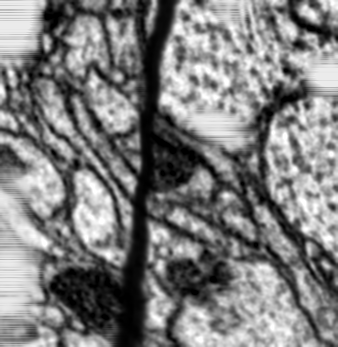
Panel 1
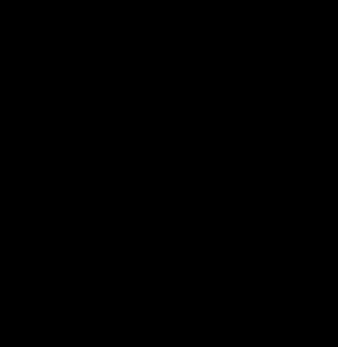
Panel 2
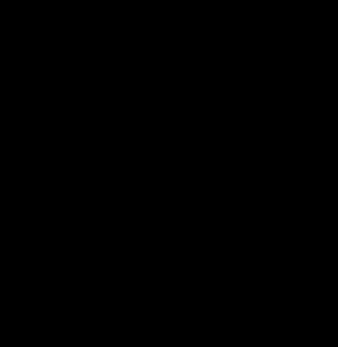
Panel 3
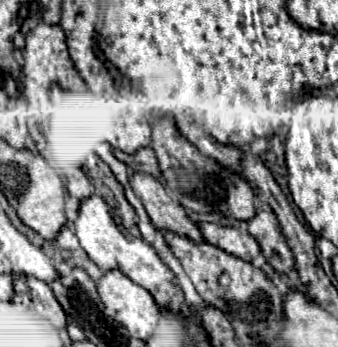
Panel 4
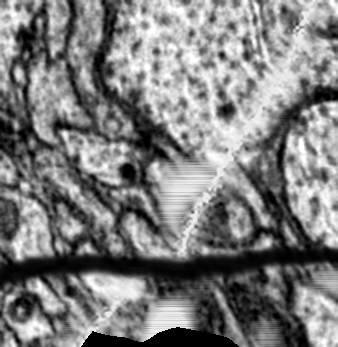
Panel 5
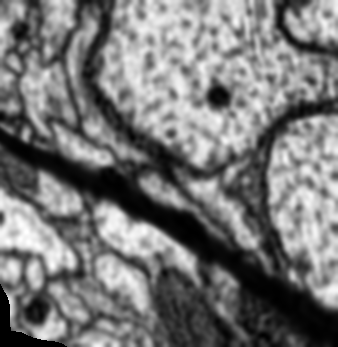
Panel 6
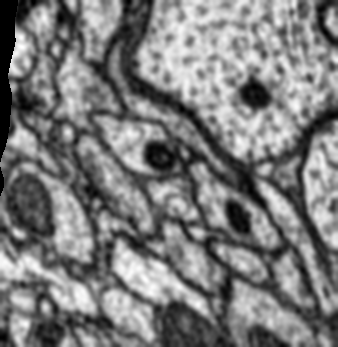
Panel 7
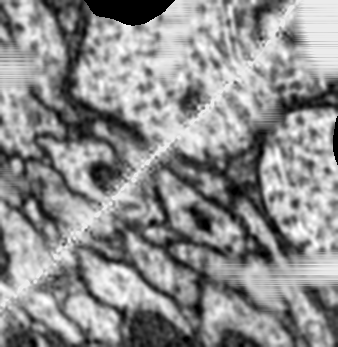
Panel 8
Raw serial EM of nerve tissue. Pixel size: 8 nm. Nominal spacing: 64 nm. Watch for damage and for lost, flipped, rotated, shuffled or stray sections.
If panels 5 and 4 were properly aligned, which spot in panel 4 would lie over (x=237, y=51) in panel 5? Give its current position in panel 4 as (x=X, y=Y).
(x=231, y=24)

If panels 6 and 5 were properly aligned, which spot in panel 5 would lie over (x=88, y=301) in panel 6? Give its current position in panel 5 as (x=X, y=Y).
(x=74, y=306)

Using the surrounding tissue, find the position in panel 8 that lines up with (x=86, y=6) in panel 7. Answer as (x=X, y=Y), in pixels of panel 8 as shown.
(x=23, y=27)

